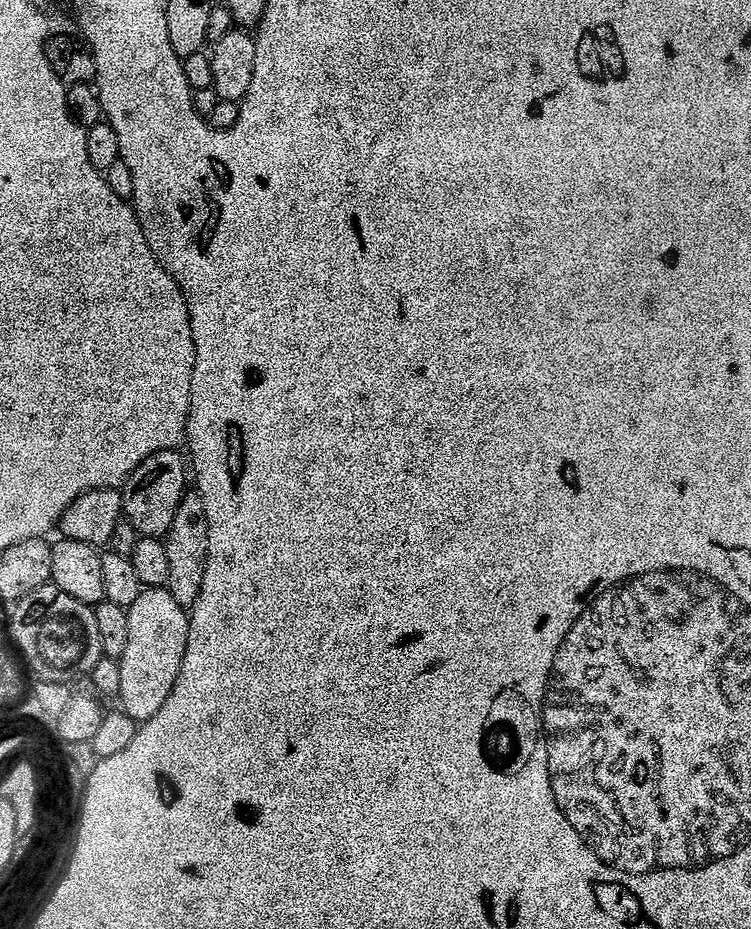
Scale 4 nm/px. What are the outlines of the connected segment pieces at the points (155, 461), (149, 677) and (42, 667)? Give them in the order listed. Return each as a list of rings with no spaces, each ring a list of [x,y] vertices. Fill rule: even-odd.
[[[173,450],[146,458],[146,462],[142,462],[122,486],[124,519],[138,530],[142,538],[158,540],[167,537],[170,526],[174,526],[174,514],[178,514],[178,506],[182,506],[184,493],[190,488],[190,470],[185,457],[180,454]]]
[[[167,587],[145,590],[138,602],[128,609],[130,638],[126,641],[126,654],[122,654],[122,690],[118,697],[119,707],[137,722],[154,718],[166,698],[174,690],[182,674],[182,658],[186,658],[189,613],[168,593]]]
[[[50,583],[15,601],[12,612],[12,640],[20,647],[34,677],[46,683],[71,686],[76,679],[91,676],[94,666],[104,659],[102,637],[95,607],[70,598],[66,590]]]

